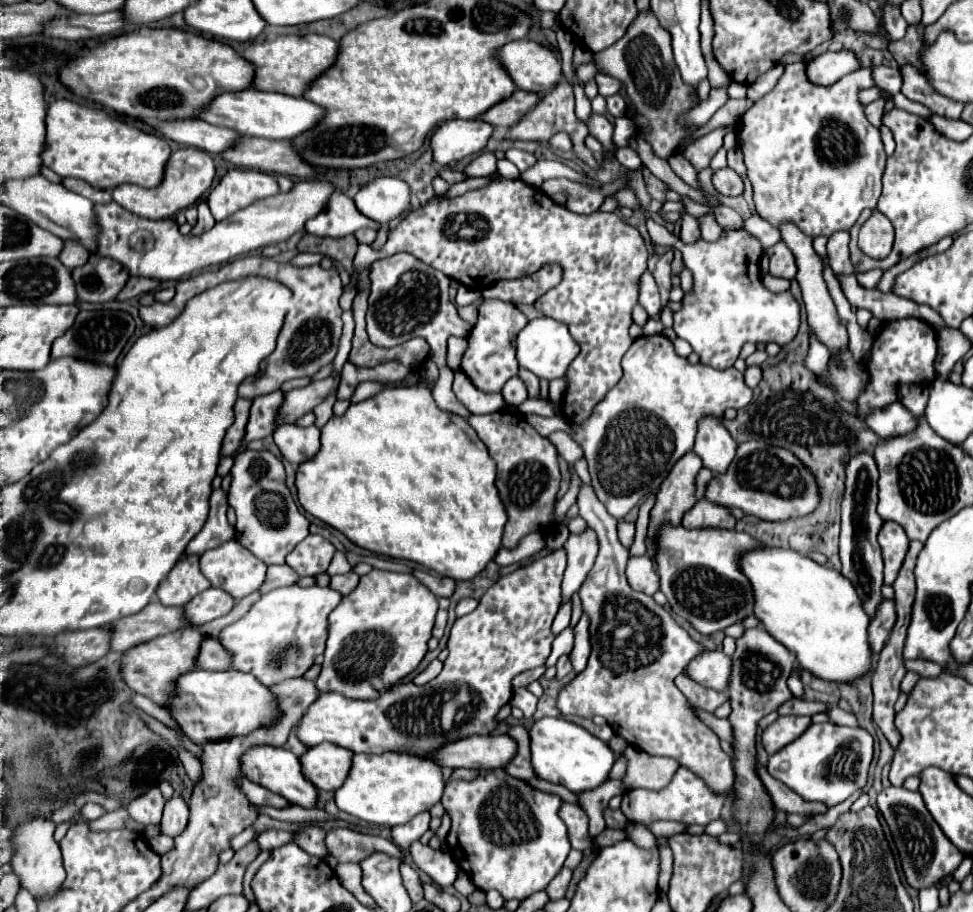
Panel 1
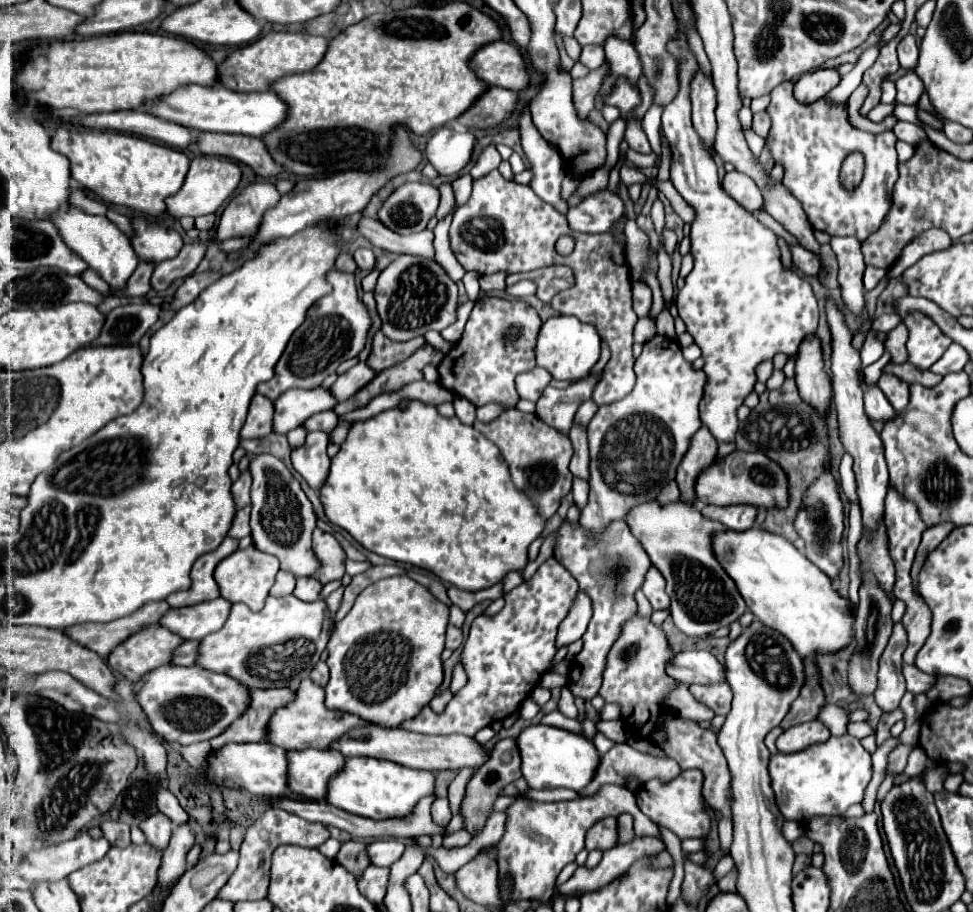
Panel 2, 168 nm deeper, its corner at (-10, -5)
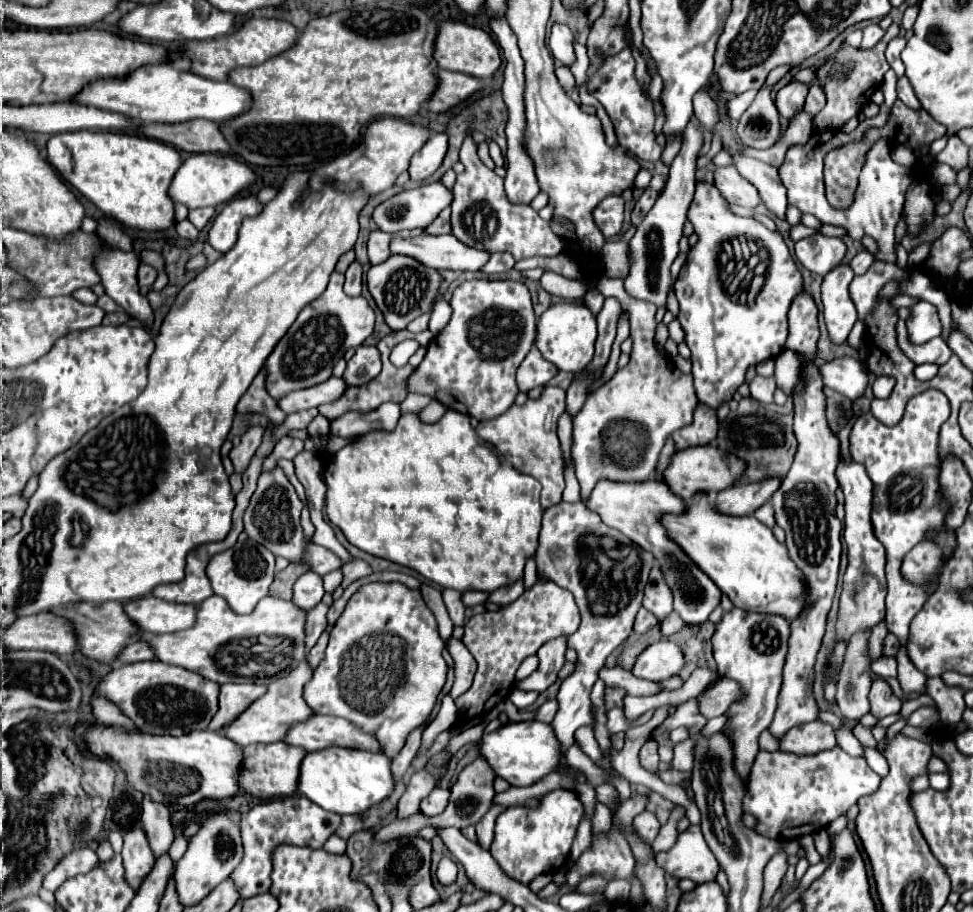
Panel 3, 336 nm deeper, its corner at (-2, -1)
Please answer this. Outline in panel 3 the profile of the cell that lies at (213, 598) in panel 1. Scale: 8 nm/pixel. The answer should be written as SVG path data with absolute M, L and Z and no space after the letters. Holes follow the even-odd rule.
M142 597L124 603L124 613L140 631L150 633L174 633L194 625L196 607L168 603L158 597Z

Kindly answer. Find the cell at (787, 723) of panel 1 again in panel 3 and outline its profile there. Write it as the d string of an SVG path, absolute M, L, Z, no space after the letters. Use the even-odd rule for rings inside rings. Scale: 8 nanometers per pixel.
M822 721L794 727L780 741L780 749L794 755L816 755L834 747L838 747L838 743L832 725Z

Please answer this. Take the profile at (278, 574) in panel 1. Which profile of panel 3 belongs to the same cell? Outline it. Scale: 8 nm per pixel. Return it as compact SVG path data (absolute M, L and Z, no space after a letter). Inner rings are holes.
M314 571L302 575L294 583L294 603L302 607L302 611L314 609L324 597L324 587L322 587L322 577Z

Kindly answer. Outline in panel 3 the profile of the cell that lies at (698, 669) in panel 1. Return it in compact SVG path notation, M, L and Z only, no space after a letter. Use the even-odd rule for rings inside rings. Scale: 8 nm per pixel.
M658 641L646 647L632 665L630 673L648 679L648 681L662 681L674 673L682 673L686 667L686 659L682 649L672 641Z

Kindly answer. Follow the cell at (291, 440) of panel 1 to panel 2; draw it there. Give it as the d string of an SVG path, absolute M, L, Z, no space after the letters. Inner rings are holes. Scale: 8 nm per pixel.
M312 431L302 447L292 449L292 465L306 479L306 483L318 491L328 475L330 457L326 455L328 435L322 431Z

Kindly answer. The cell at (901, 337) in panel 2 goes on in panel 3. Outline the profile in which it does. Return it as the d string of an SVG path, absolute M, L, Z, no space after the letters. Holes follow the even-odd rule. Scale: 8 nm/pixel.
M900 309L900 321L898 321L898 345L902 345L902 351L916 363L916 365L922 365L922 363L938 363L938 365L944 365L950 355L952 355L952 349L948 347L948 343L942 339L942 337L934 337L922 345L914 345L908 337L908 329L906 329L906 319L910 317L910 309Z

